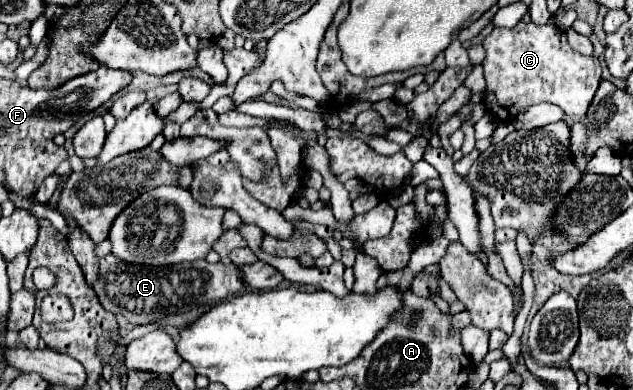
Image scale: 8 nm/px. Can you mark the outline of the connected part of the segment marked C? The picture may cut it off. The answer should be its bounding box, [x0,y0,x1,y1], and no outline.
[482,23,602,121]

